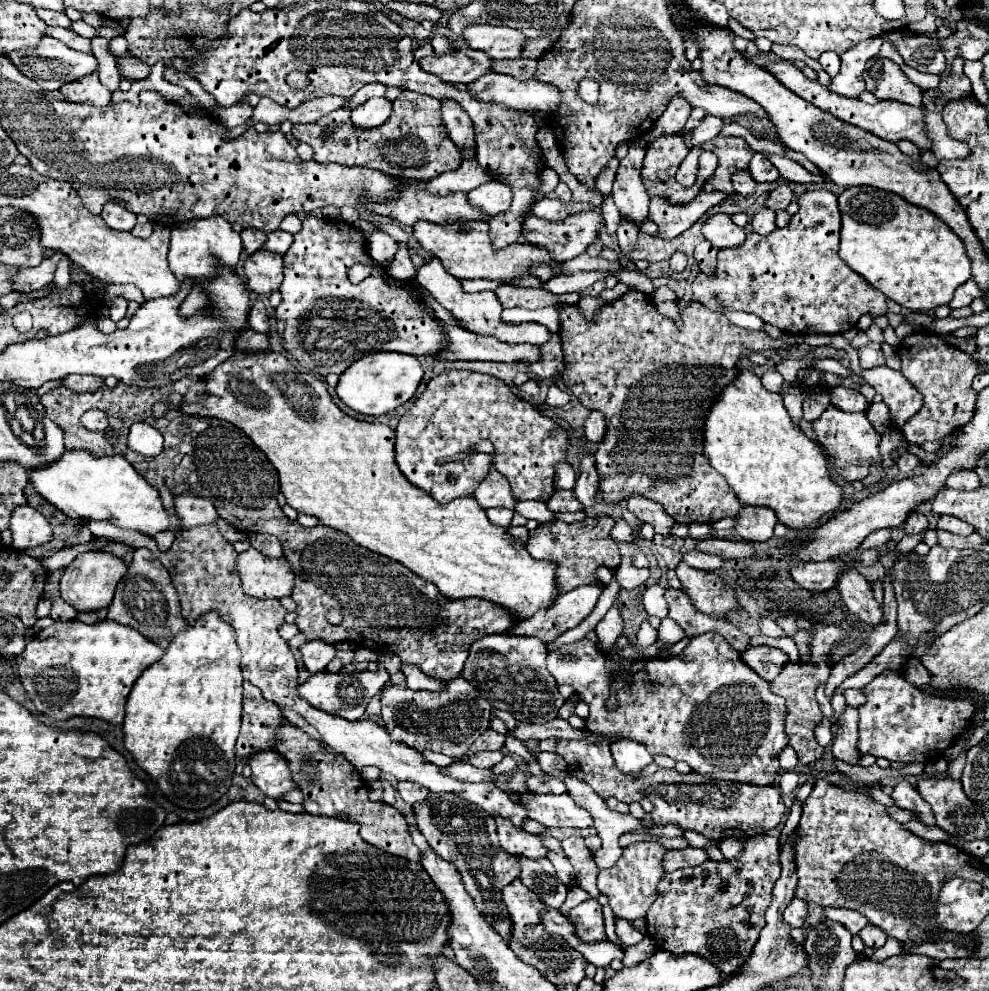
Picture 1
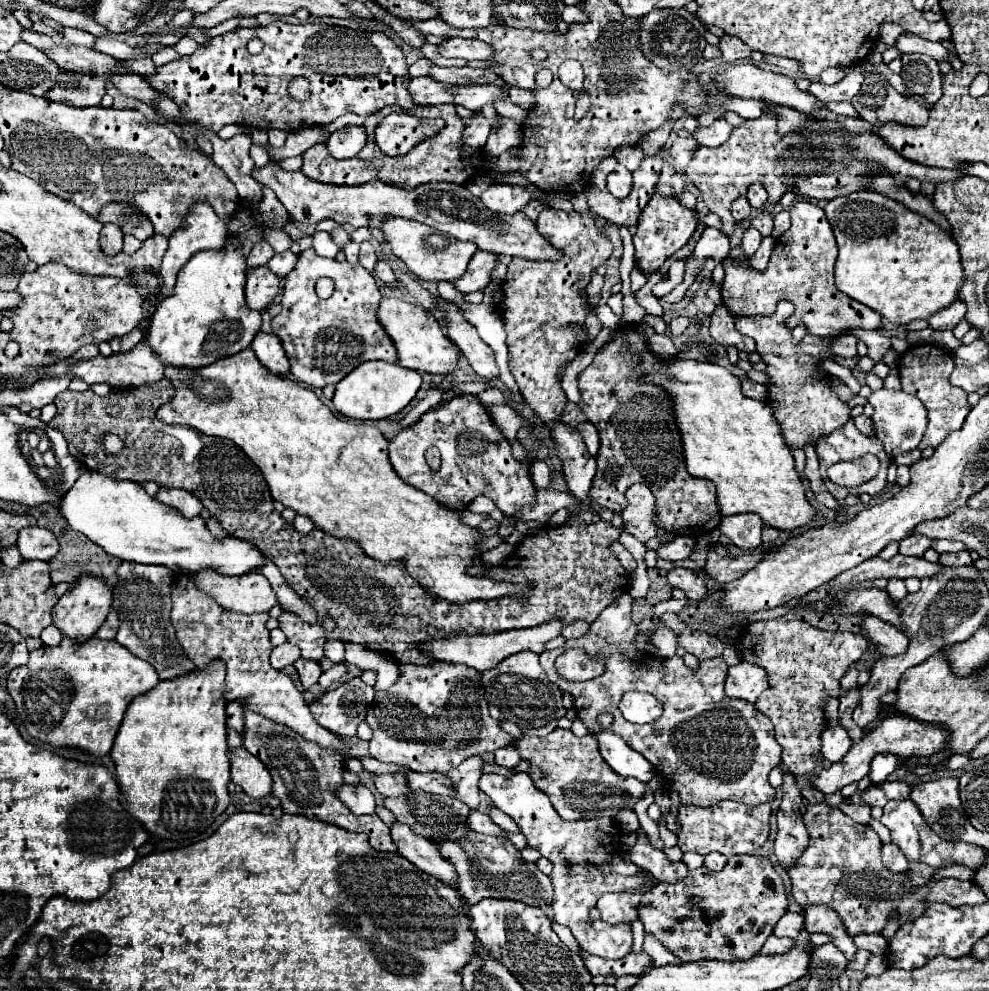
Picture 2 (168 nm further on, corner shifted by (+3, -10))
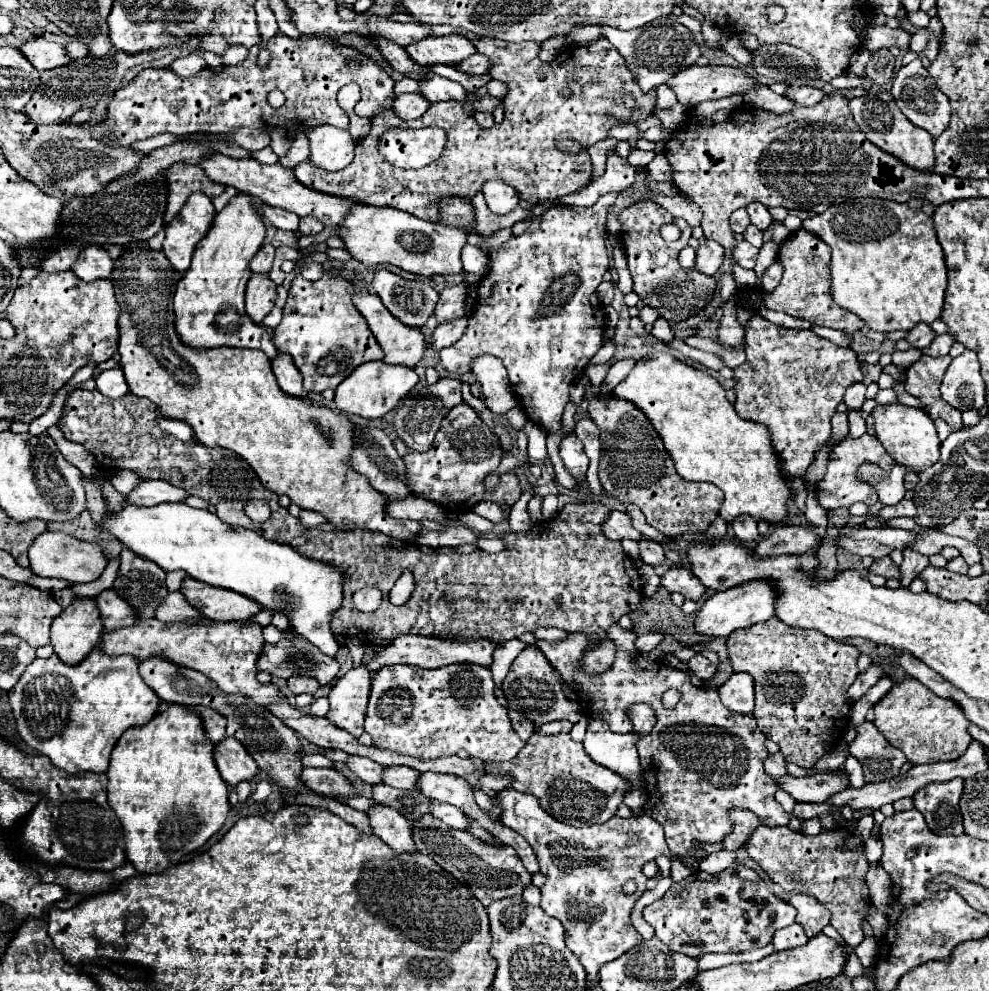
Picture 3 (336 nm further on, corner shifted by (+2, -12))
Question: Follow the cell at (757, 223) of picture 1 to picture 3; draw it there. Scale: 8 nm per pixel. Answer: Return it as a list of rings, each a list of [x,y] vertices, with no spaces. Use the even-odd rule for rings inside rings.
[[[740,239],[732,247],[732,259],[744,269],[754,269],[756,259],[758,259],[758,249],[754,245],[750,245],[748,241]]]

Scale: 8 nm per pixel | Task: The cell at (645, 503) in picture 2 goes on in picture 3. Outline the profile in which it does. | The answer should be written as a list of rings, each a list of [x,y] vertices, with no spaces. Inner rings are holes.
[[[610,511],[610,515],[606,517],[606,523],[604,523],[604,535],[608,539],[616,539],[616,541],[622,541],[622,539],[642,539],[642,533],[638,533],[634,527],[632,527],[632,519],[628,513],[620,513],[620,511]]]

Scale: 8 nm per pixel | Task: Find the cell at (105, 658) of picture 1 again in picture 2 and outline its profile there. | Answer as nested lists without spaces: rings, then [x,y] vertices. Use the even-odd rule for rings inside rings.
[[[63,637],[57,647],[43,645],[31,651],[29,663],[9,673],[7,691],[31,737],[57,747],[81,747],[93,755],[107,755],[129,701],[153,689],[157,681],[157,671],[117,641],[91,637],[77,643]]]

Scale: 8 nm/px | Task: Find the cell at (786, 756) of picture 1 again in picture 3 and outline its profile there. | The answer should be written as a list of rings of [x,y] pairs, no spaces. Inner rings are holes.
[[[778,788],[775,793],[775,799],[782,805],[782,809],[784,809],[786,813],[792,813],[792,809],[794,809],[796,804],[796,801],[792,796]]]

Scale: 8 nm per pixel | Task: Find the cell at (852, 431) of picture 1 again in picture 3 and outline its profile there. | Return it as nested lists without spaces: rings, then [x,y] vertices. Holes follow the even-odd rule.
[[[862,435],[858,439],[852,439],[852,437],[846,437],[840,445],[834,447],[834,451],[830,453],[830,461],[828,461],[828,467],[826,467],[826,473],[824,473],[824,479],[816,485],[816,497],[818,497],[818,503],[830,511],[830,509],[838,509],[838,507],[850,507],[858,501],[866,503],[868,507],[878,503],[878,495],[876,495],[876,489],[870,485],[870,483],[864,483],[860,479],[860,473],[858,473],[858,467],[862,463],[876,463],[882,471],[890,471],[890,467],[894,467],[894,459],[886,453],[886,449],[882,447],[882,443],[872,437],[872,435]]]

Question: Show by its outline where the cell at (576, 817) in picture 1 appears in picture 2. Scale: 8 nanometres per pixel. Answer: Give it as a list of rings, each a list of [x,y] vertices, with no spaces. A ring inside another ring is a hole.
[[[485,773],[479,779],[479,789],[485,791],[497,809],[513,817],[513,821],[521,827],[521,833],[527,837],[529,847],[537,849],[543,857],[553,861],[555,869],[551,873],[551,883],[555,887],[553,895],[553,919],[561,925],[567,925],[575,935],[581,949],[587,953],[605,957],[605,959],[621,959],[631,951],[633,935],[631,925],[609,925],[591,923],[589,909],[595,907],[597,899],[609,891],[627,891],[641,885],[641,877],[623,877],[611,873],[607,865],[607,857],[617,851],[617,835],[619,829],[611,817],[603,819],[585,819],[585,821],[565,821],[553,809],[549,797],[541,793],[529,773],[517,773],[515,777],[501,777],[495,773]]]

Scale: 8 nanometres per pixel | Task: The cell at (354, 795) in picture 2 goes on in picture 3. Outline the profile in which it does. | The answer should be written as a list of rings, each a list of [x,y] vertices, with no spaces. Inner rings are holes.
[[[304,769],[302,783],[312,787],[312,791],[324,793],[324,795],[336,795],[336,797],[356,795],[352,783],[334,769]]]

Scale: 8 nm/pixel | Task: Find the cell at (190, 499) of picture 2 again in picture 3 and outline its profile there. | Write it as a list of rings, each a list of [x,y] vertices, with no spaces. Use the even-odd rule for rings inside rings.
[[[140,481],[130,495],[126,497],[126,503],[134,503],[134,505],[160,505],[160,503],[170,503],[170,501],[182,501],[186,495],[186,491],[166,483],[166,481]]]

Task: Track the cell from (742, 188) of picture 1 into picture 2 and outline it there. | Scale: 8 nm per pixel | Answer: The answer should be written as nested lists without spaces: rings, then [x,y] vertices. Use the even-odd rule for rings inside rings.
[[[745,195],[737,197],[737,201],[733,201],[731,213],[733,213],[733,219],[735,219],[735,221],[743,221],[743,219],[749,217],[749,213],[751,213],[751,205],[749,205],[749,201],[747,201]]]

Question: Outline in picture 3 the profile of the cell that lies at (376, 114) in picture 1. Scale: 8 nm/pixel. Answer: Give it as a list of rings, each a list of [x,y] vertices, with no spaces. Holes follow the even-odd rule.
[[[324,125],[306,131],[306,137],[310,141],[308,161],[314,163],[314,167],[326,171],[340,171],[352,163],[356,141],[346,129]]]

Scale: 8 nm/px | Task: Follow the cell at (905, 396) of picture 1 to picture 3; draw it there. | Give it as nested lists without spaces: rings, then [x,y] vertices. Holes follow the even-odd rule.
[[[896,403],[896,405],[880,405],[880,407],[876,407],[872,417],[874,417],[876,437],[880,439],[880,443],[888,451],[888,455],[894,457],[894,461],[898,465],[910,467],[916,473],[920,473],[920,471],[924,471],[926,467],[930,467],[930,465],[934,465],[938,461],[940,439],[936,435],[936,427],[934,427],[932,419],[930,419],[930,415],[926,411]]]

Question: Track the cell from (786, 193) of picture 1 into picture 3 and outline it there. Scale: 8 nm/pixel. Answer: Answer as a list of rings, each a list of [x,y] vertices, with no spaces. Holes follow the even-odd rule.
[[[750,225],[750,227],[744,231],[742,237],[744,237],[748,243],[752,243],[754,247],[758,247],[758,249],[760,249],[762,243],[764,243],[764,241],[762,241],[762,231],[758,231],[754,225]]]

